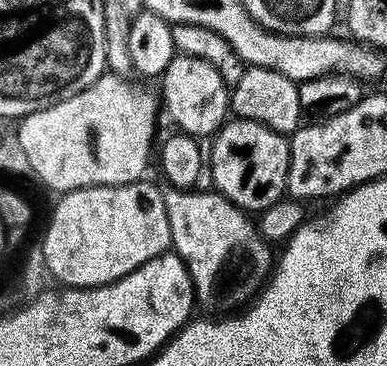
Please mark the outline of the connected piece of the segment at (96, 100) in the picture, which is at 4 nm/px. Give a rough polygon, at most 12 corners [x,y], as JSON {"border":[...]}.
{"border":[[103,74],[21,117],[58,194],[141,181],[160,100]]}

